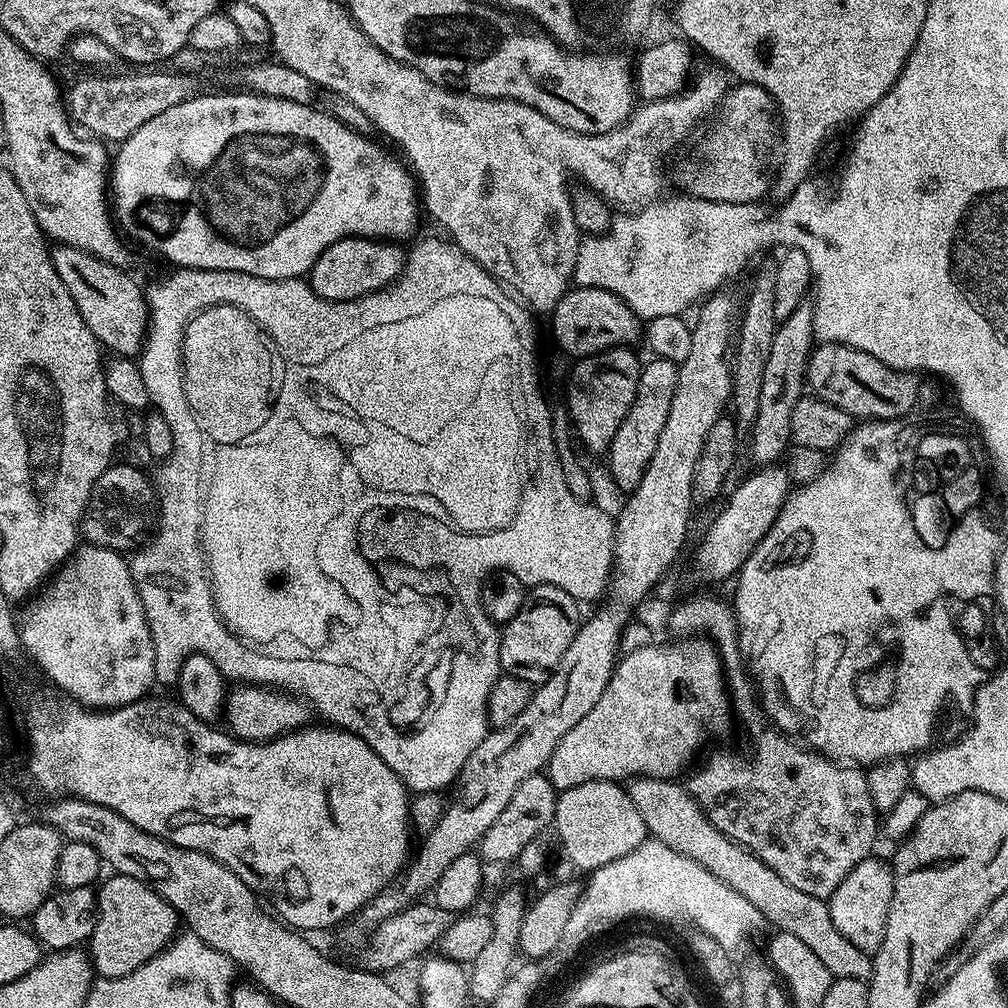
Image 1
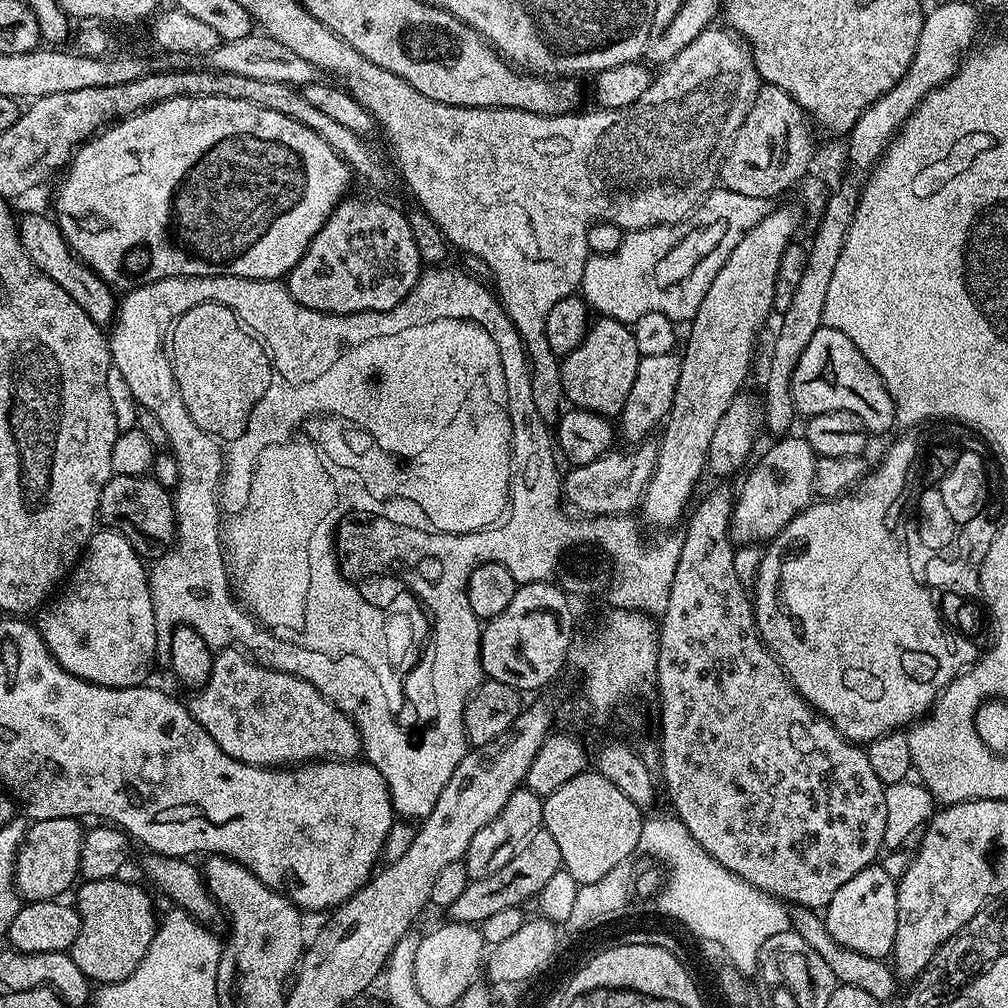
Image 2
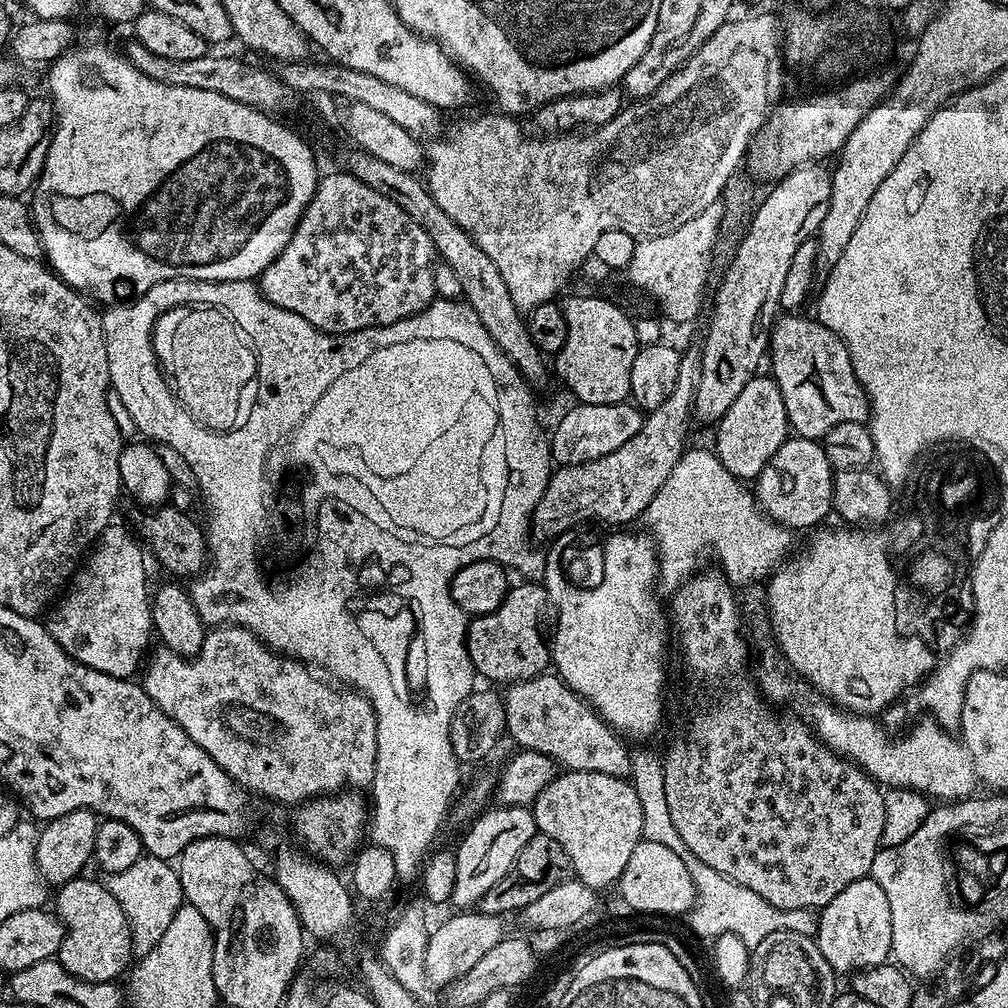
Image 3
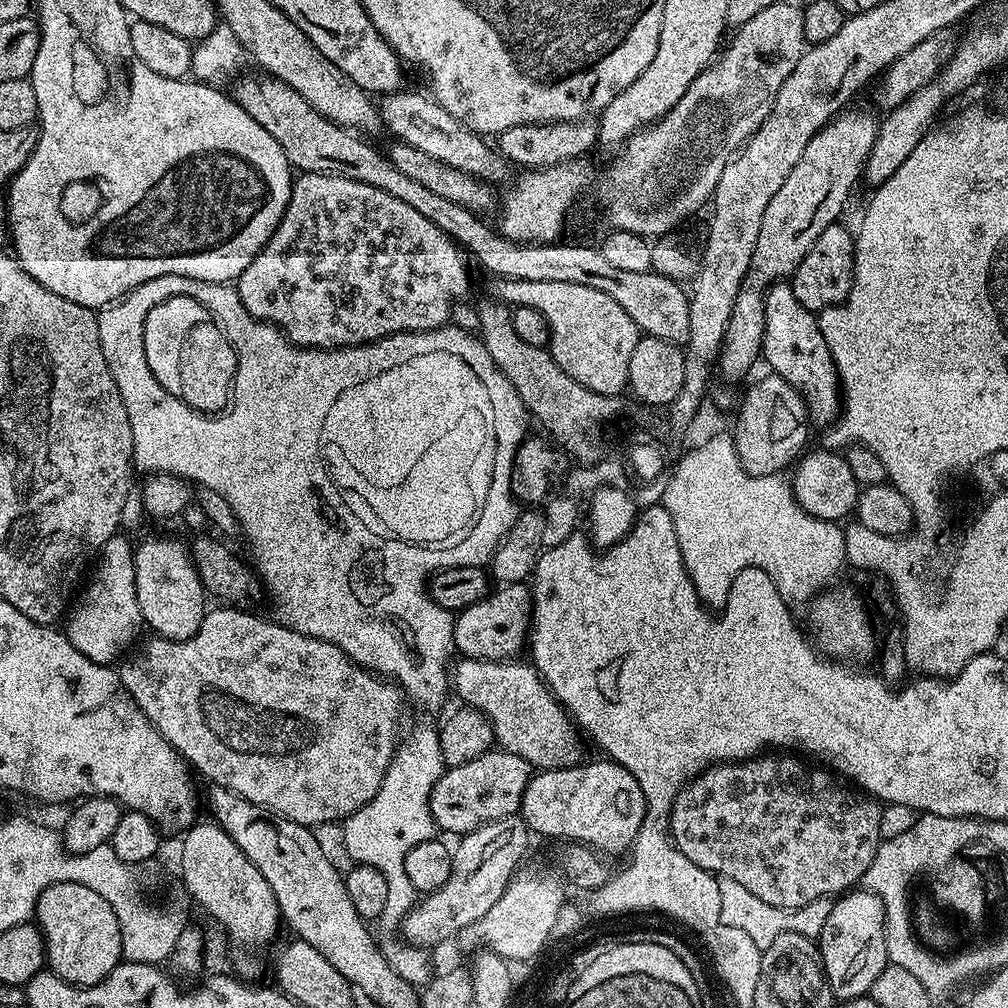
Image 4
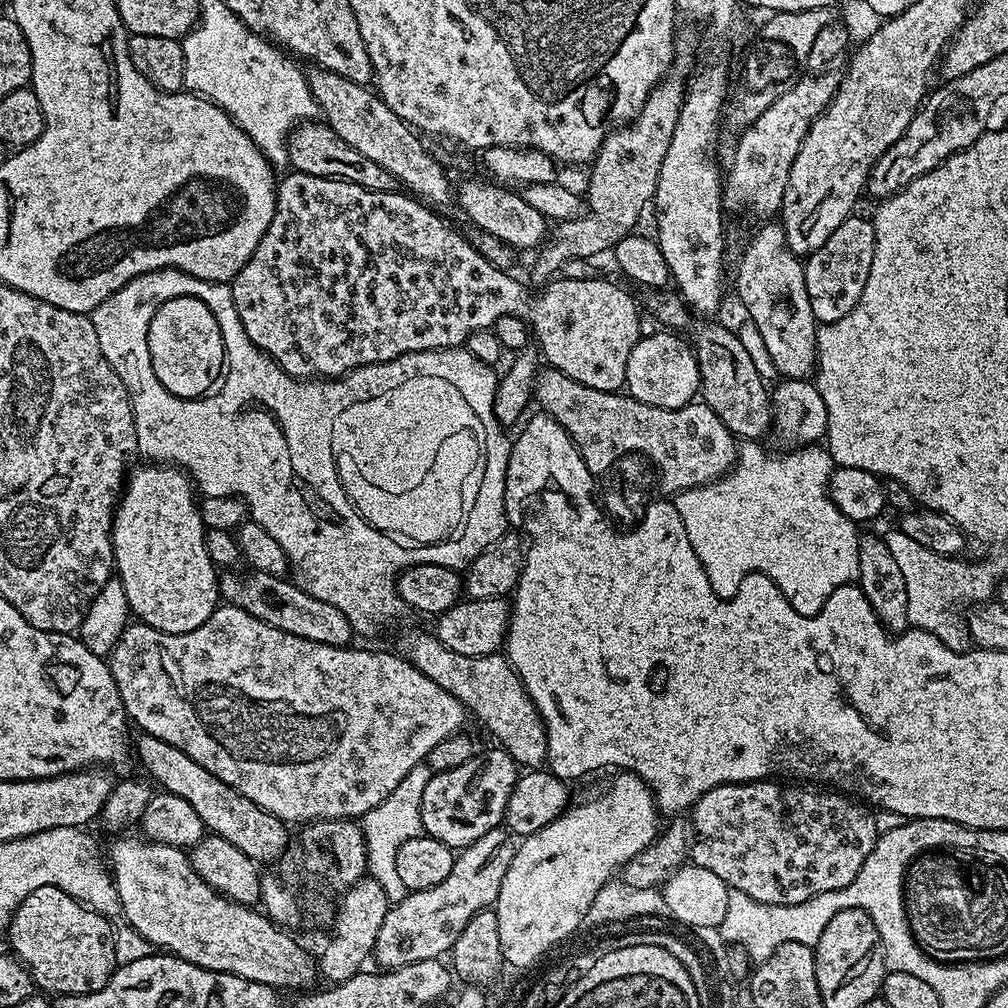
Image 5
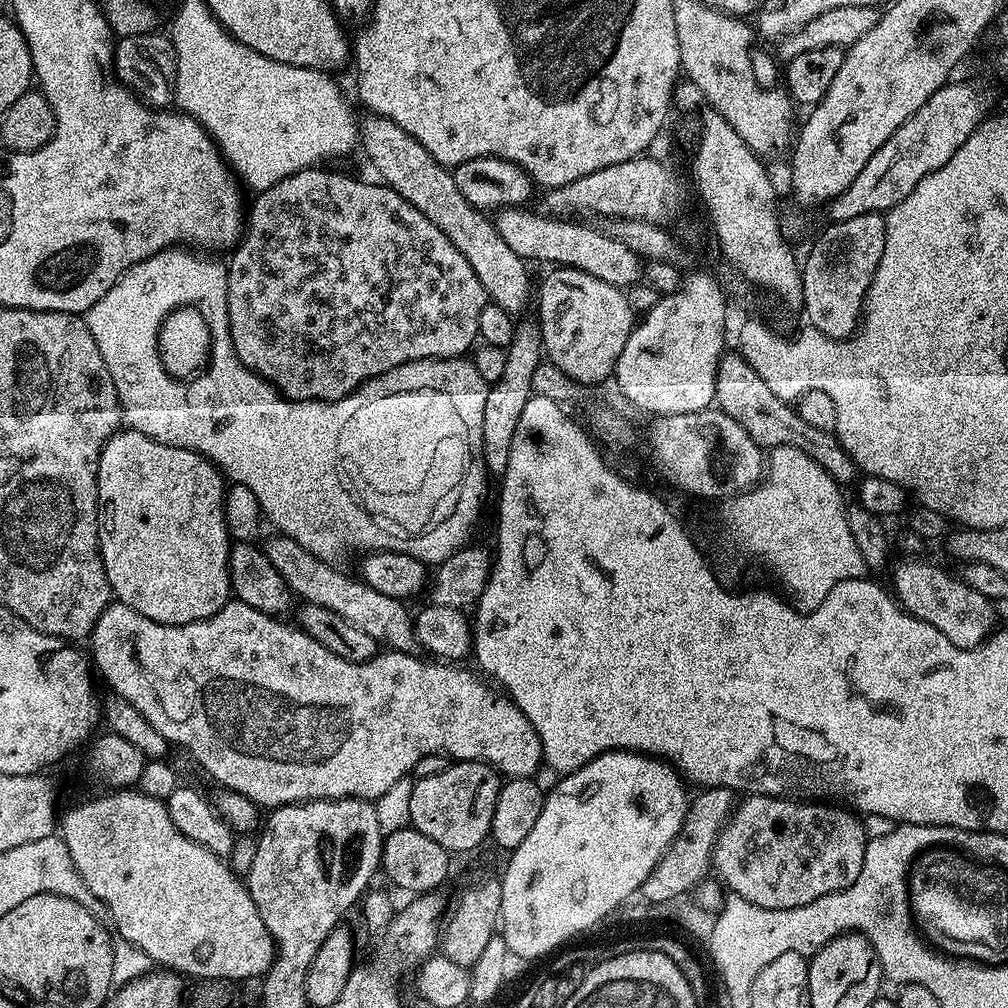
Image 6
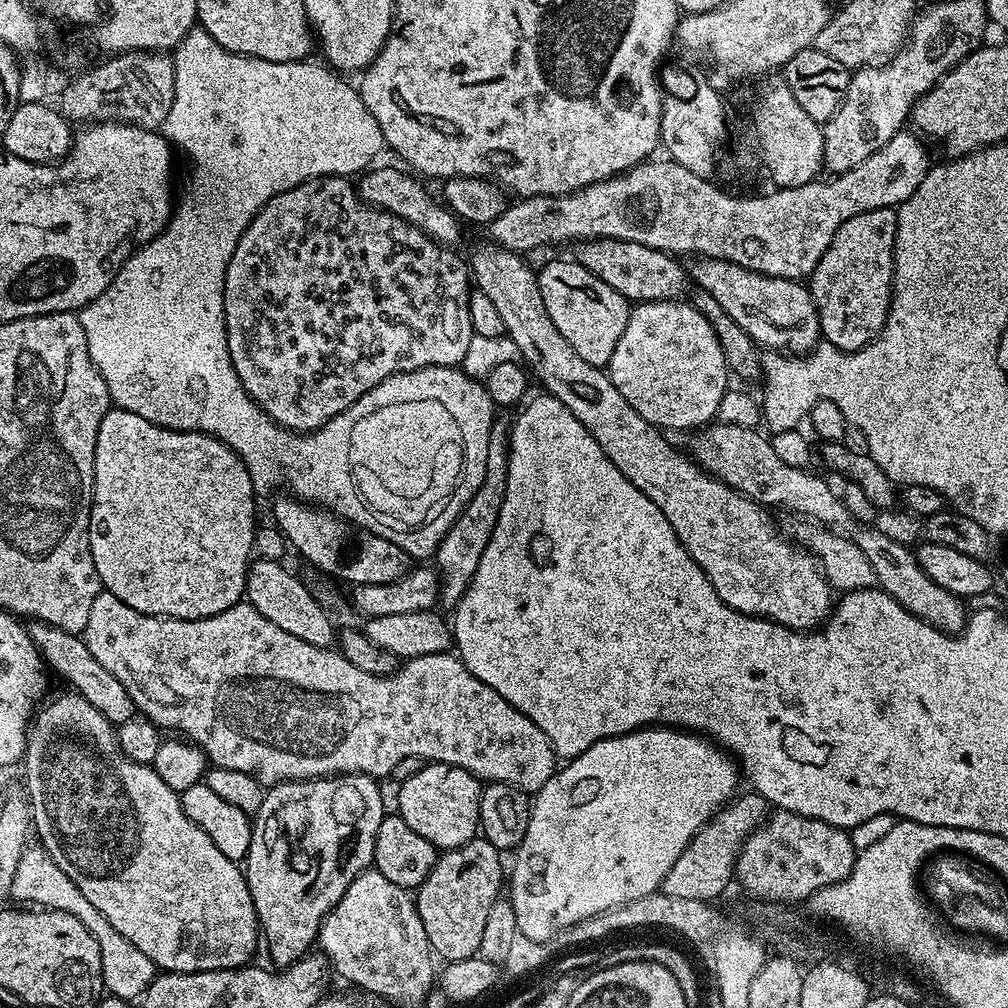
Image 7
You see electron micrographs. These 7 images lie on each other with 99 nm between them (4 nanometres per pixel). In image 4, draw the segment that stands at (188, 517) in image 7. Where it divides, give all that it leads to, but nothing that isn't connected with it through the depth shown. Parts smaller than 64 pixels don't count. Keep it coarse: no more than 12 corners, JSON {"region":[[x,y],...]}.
{"region":[[187,543],[134,548],[141,621],[157,637],[198,634],[206,593]]}

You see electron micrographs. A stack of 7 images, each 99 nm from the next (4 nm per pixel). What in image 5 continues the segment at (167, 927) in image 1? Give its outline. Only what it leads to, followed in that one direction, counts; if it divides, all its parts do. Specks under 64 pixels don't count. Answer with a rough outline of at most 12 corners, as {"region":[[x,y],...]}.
{"region":[[38,886],[6,939],[53,997],[102,990],[111,922]]}

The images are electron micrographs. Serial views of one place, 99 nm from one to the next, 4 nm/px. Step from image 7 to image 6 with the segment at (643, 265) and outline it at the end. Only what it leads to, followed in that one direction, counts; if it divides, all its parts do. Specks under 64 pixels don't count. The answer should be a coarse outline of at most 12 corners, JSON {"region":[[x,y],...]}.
{"region":[[502,208],[494,223],[525,262],[577,268],[628,290],[642,257],[599,227]]}

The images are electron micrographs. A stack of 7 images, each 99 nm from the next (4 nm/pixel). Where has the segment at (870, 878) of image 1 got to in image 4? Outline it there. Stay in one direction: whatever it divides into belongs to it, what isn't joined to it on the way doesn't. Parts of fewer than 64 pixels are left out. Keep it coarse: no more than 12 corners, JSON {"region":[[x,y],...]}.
{"region":[[849,890],[818,937],[837,1001],[871,993],[890,963],[884,907]]}

